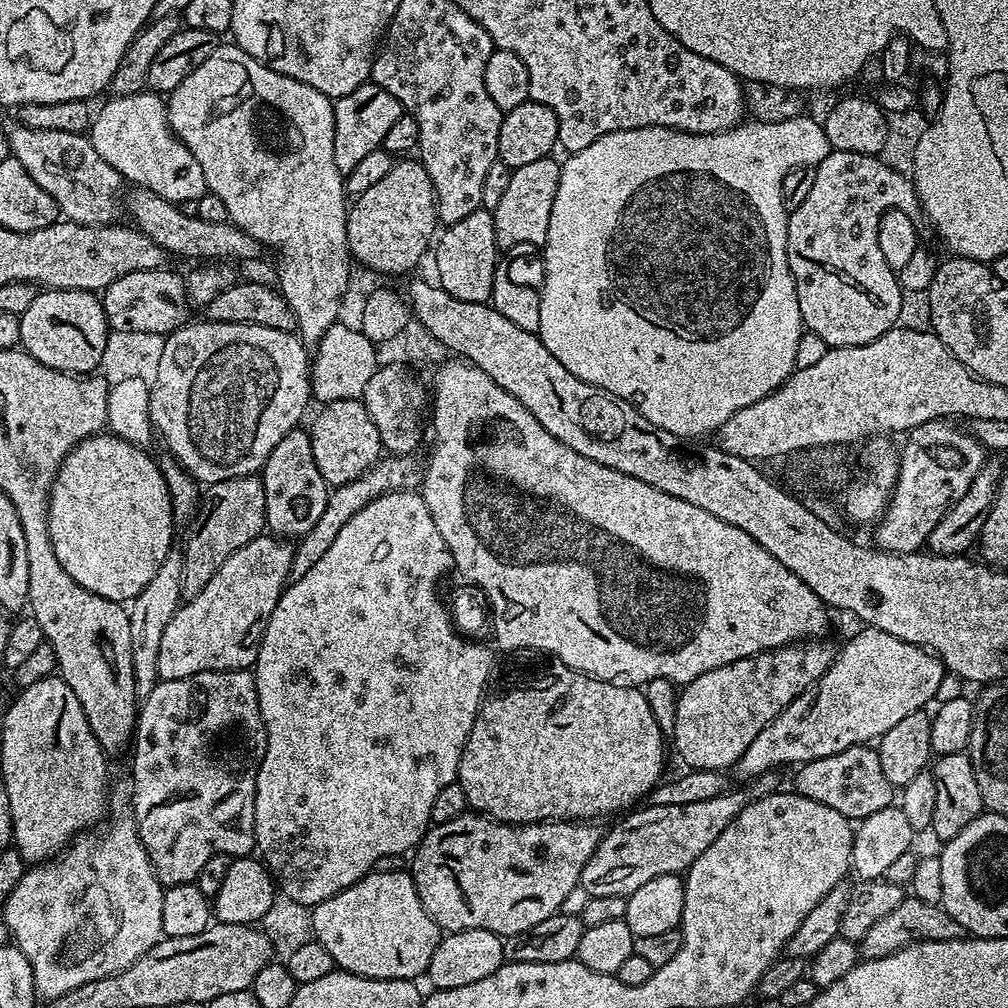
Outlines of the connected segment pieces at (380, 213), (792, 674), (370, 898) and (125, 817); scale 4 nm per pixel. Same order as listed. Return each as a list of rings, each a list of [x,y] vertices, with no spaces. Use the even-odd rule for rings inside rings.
[[[416,158],[397,159],[390,174],[386,174],[382,182],[374,182],[374,186],[370,186],[370,190],[366,190],[361,196],[355,197],[348,209],[346,238],[351,259],[377,274],[385,272],[388,276],[396,276],[399,272],[410,271],[423,258],[428,243],[430,248],[437,232],[436,191],[430,182],[430,174],[426,174],[423,164]]]
[[[817,638],[807,642],[797,642],[787,648],[771,648],[768,652],[759,652],[750,658],[742,658],[738,662],[730,662],[726,666],[718,666],[706,674],[698,674],[690,683],[679,689],[680,697],[674,709],[674,732],[670,737],[676,746],[676,752],[688,763],[689,769],[698,771],[724,772],[731,769],[746,754],[750,742],[762,734],[762,730],[778,715],[798,694],[802,694],[822,674],[828,672],[834,659],[834,648],[823,644]]]
[[[373,870],[354,886],[311,909],[312,935],[330,950],[336,968],[368,979],[415,981],[427,973],[442,929],[426,914],[411,875]]]
[[[128,810],[118,813],[113,820],[105,819],[95,830],[73,836],[72,843],[60,855],[25,870],[18,886],[10,890],[10,898],[6,898],[2,912],[4,924],[12,935],[11,943],[20,948],[22,954],[26,954],[26,962],[30,962],[37,997],[44,1002],[57,1000],[78,986],[86,986],[86,982],[113,976],[138,962],[138,958],[164,936],[164,890],[165,885],[156,877],[154,866],[142,846],[136,818]]]

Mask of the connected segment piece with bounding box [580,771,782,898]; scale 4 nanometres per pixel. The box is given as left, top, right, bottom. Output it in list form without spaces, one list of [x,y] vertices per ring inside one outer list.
[[[779,771],[767,772],[756,776],[738,790],[729,790],[720,797],[702,802],[685,805],[648,804],[629,811],[620,818],[625,820],[618,821],[609,832],[601,835],[594,854],[590,854],[590,860],[586,866],[582,866],[580,888],[586,890],[588,896],[618,894],[626,898],[634,894],[638,886],[651,882],[653,878],[662,878],[662,874],[687,873],[693,862],[712,845],[714,838],[718,838],[718,834],[722,834],[722,830],[726,830],[726,826],[730,826],[738,814],[742,814],[747,804],[781,791],[780,775]]]

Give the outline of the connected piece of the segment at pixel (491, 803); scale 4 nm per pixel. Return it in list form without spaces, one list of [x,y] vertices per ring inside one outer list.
[[[548,662],[545,668],[540,668],[537,672],[508,672],[495,684],[496,681],[491,685],[484,699],[480,701],[476,721],[470,730],[470,738],[466,738],[466,746],[462,750],[460,759],[458,783],[466,794],[466,802],[471,811],[491,816],[492,819],[501,820],[507,824],[539,824],[541,820],[588,822],[596,818],[592,816],[608,816],[611,812],[620,811],[623,813],[639,805],[651,790],[661,783],[664,776],[662,774],[666,737],[660,732],[658,723],[654,720],[653,705],[648,705],[648,700],[640,693],[643,691],[639,687],[611,680],[595,680],[593,676],[587,676],[585,672],[568,668],[559,662]]]

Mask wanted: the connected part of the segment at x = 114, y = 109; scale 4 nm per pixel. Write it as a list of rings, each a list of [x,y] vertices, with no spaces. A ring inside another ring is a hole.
[[[145,90],[142,92],[135,92],[134,94],[130,94],[129,96],[118,96],[112,99],[109,99],[109,104],[105,106],[104,109],[101,110],[100,113],[95,113],[94,119],[90,124],[90,139],[94,146],[94,149],[98,150],[98,154],[102,156],[118,172],[120,176],[123,177],[125,181],[132,186],[139,186],[141,189],[152,192],[155,196],[160,196],[163,200],[169,200],[171,204],[179,205],[182,202],[186,202],[187,200],[201,200],[203,196],[208,192],[208,187],[206,186],[206,178],[202,174],[202,166],[198,166],[198,158],[194,158],[194,154],[190,154],[190,150],[183,142],[176,137],[175,134],[172,133],[172,128],[168,124],[168,114],[166,111],[166,104],[163,99],[157,93],[151,90]]]

